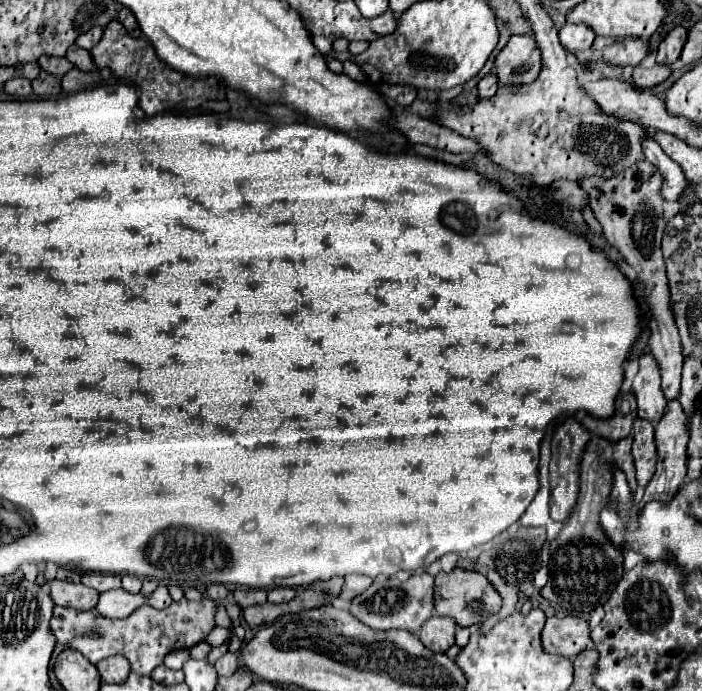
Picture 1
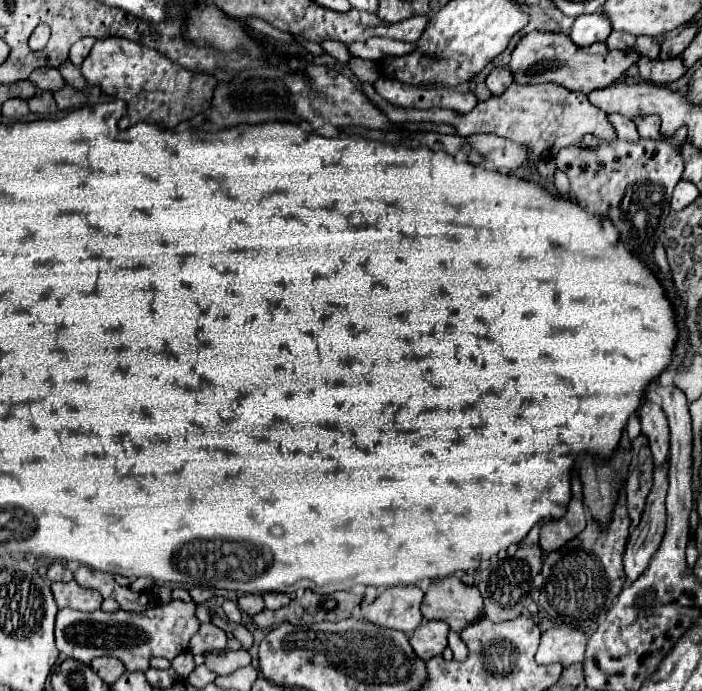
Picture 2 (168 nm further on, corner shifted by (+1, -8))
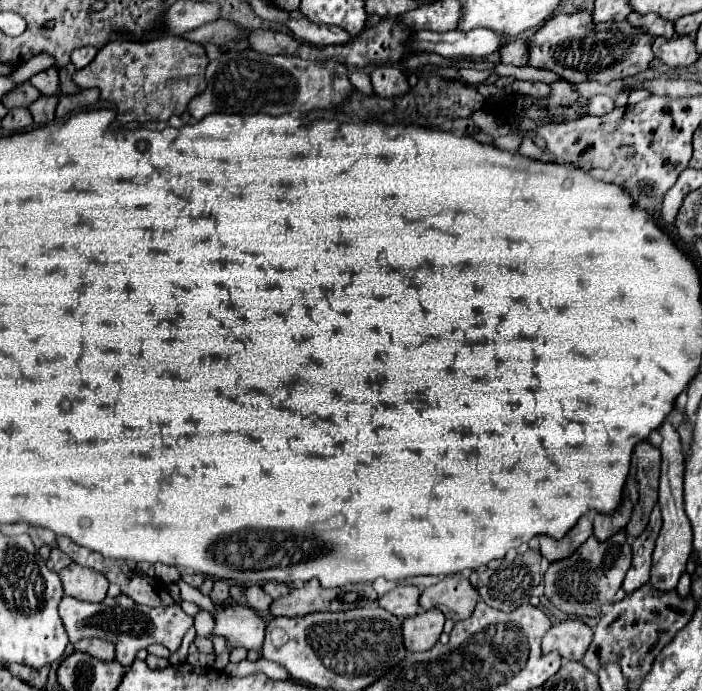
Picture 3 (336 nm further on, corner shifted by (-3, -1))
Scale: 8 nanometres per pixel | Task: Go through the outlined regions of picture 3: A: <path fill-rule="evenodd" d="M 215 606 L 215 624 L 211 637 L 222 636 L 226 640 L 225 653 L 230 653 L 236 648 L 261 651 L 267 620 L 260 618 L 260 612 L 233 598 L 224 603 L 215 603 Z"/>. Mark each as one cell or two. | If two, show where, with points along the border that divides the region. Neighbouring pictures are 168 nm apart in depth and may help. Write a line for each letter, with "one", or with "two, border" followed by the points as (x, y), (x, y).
A: one

